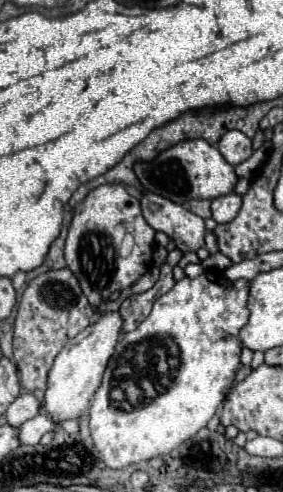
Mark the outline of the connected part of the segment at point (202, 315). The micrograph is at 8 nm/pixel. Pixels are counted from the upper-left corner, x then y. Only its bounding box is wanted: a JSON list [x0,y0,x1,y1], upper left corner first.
[90,273,248,469]

